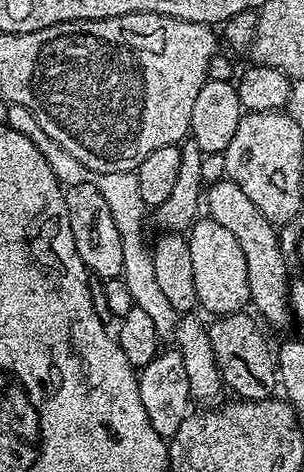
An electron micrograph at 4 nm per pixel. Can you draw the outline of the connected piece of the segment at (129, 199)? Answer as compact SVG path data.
M119 172L118 174L97 173L94 178L96 189L106 199L106 204L114 217L114 224L122 240L123 274L122 279L129 287L133 305L145 311L154 323L154 330L162 340L175 337L176 328L180 321L180 314L176 312L155 278L151 247L144 238L144 216L148 212L148 205L142 200L138 178L135 172Z

